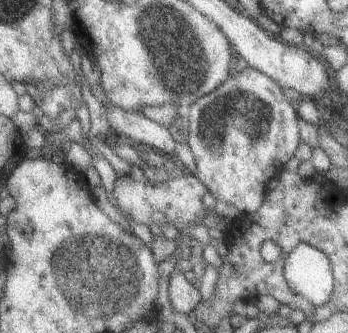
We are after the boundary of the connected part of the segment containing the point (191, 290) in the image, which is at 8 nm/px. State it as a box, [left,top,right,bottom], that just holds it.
[169,267,202,314]

